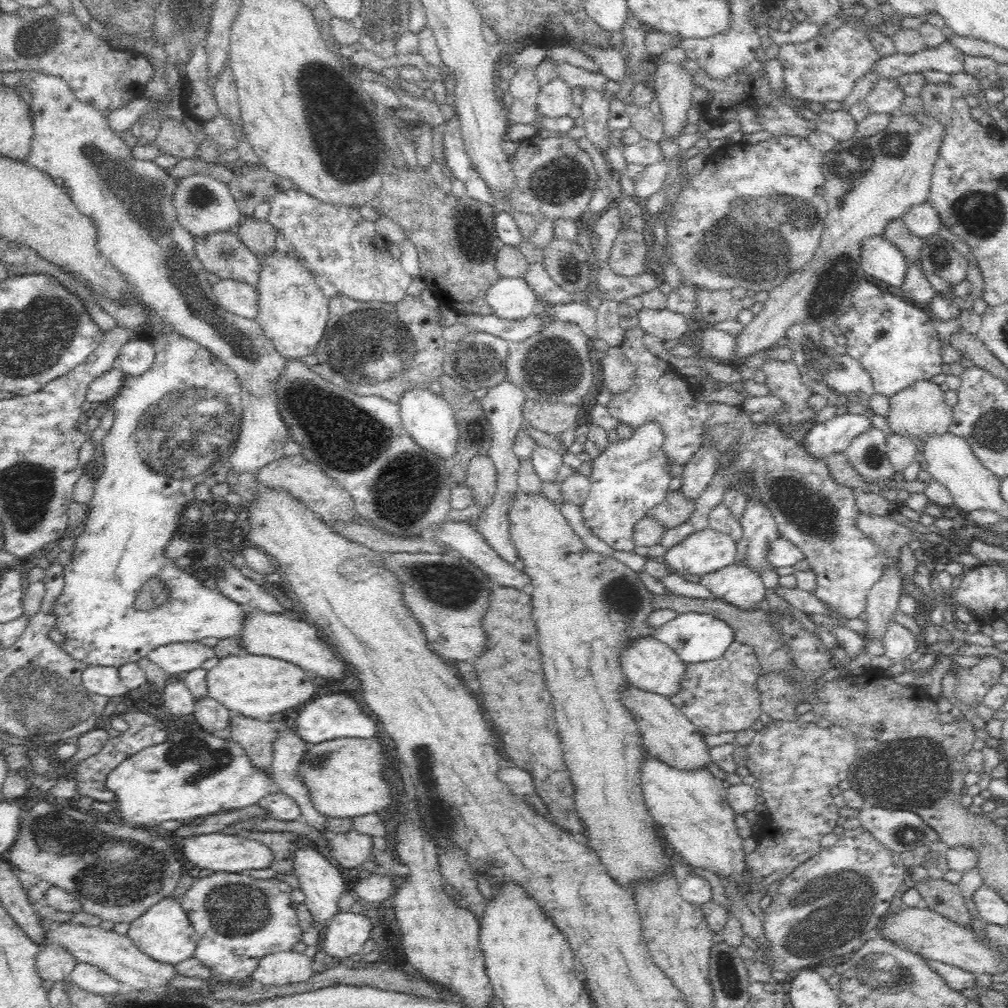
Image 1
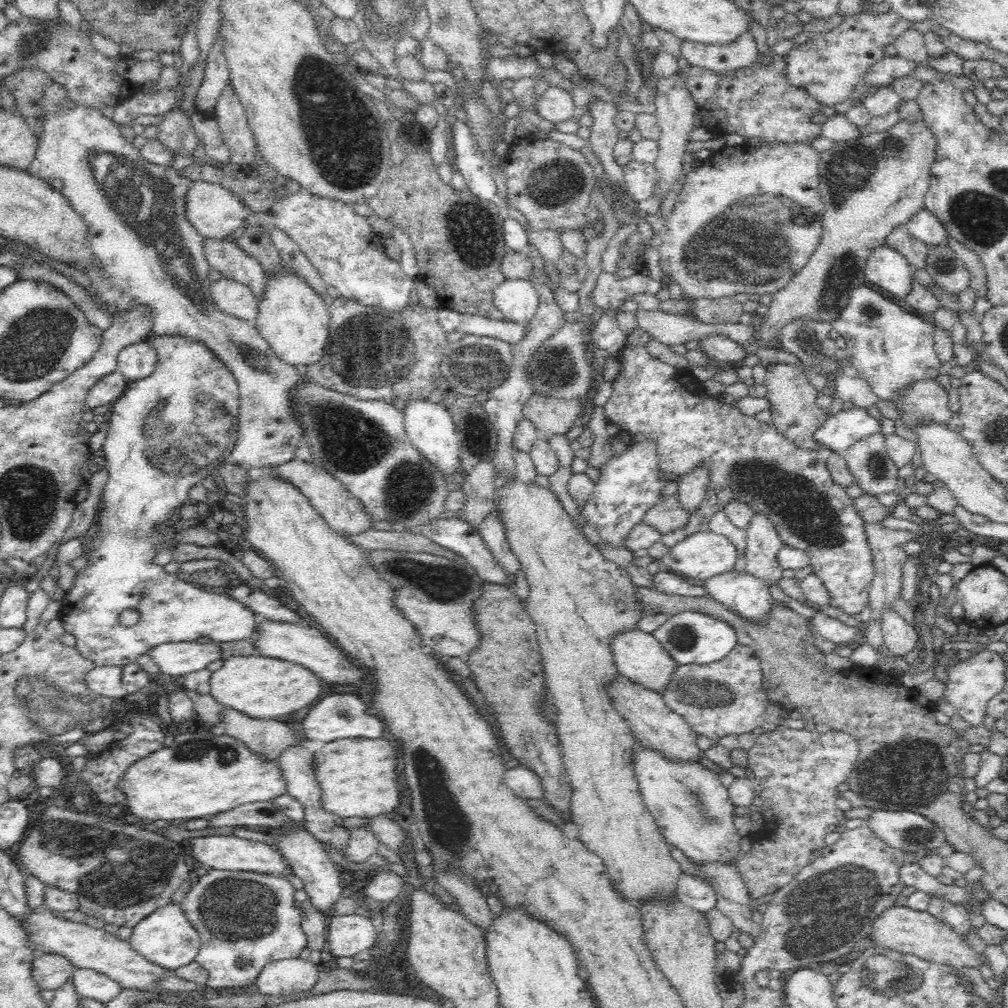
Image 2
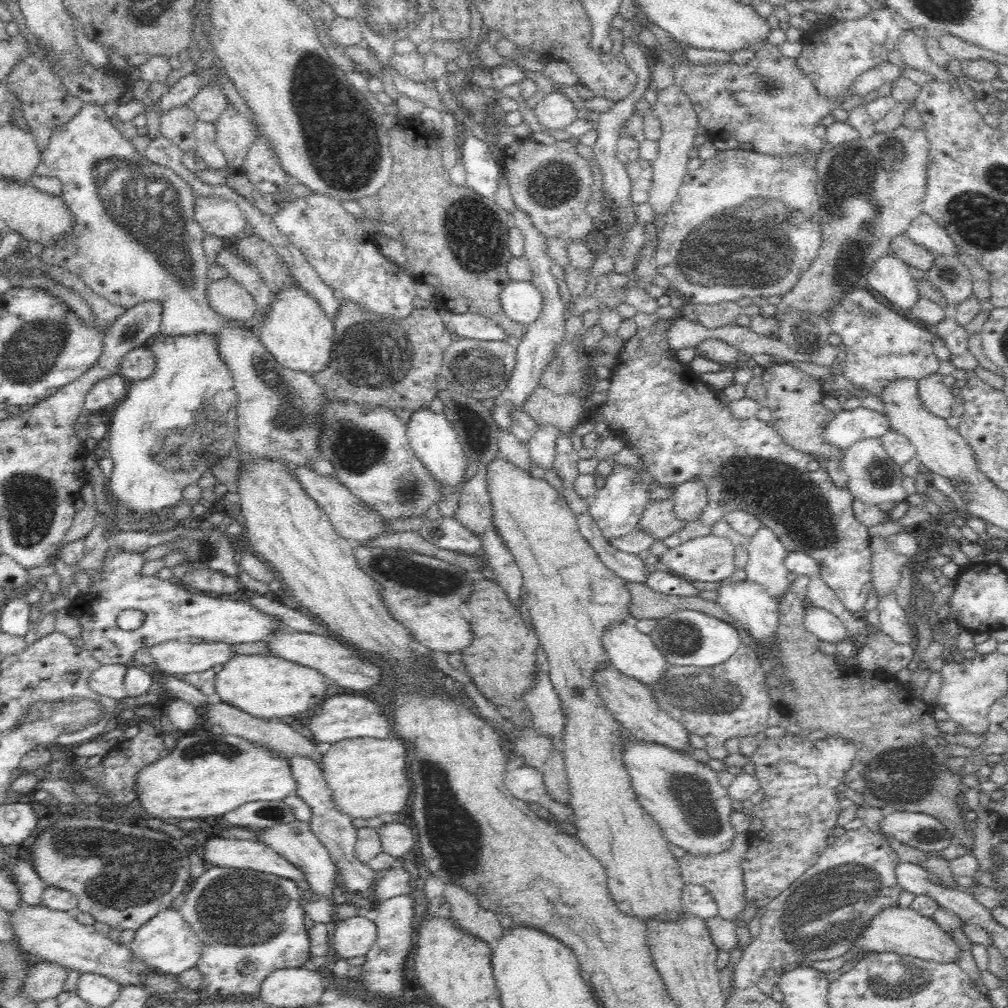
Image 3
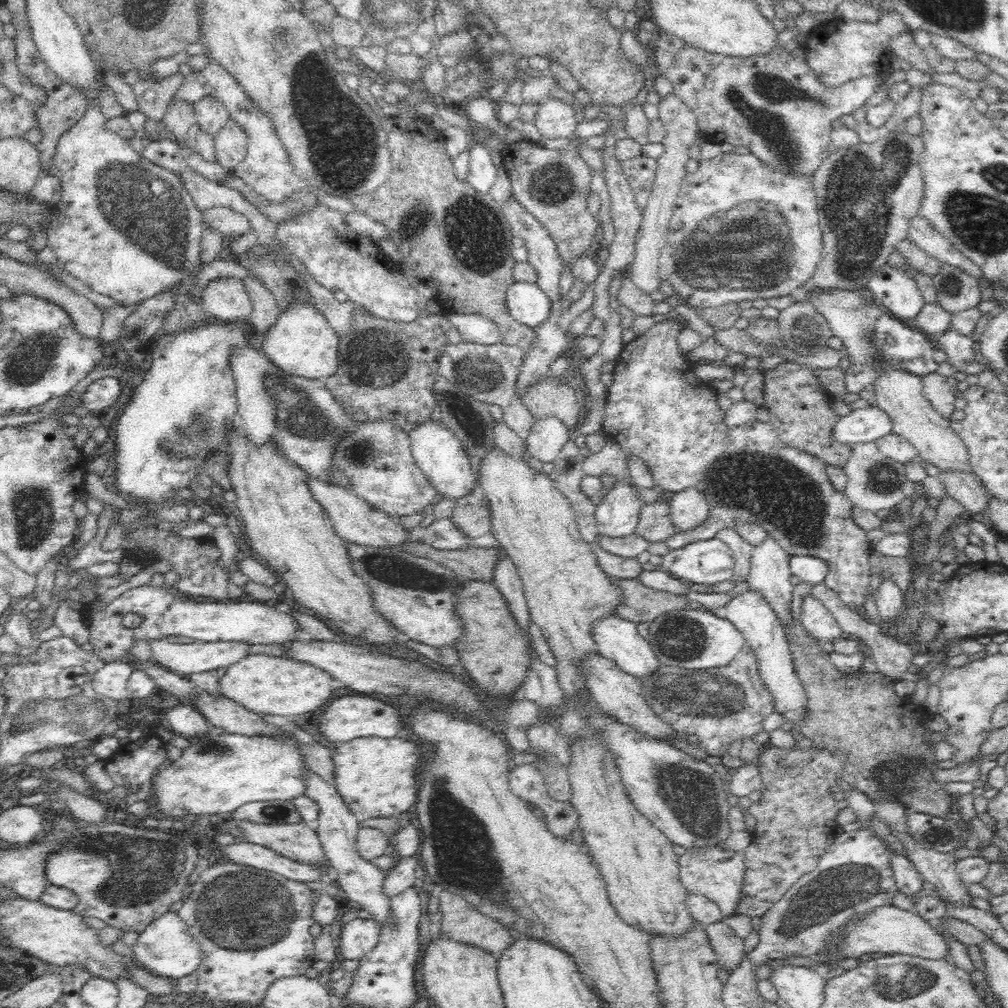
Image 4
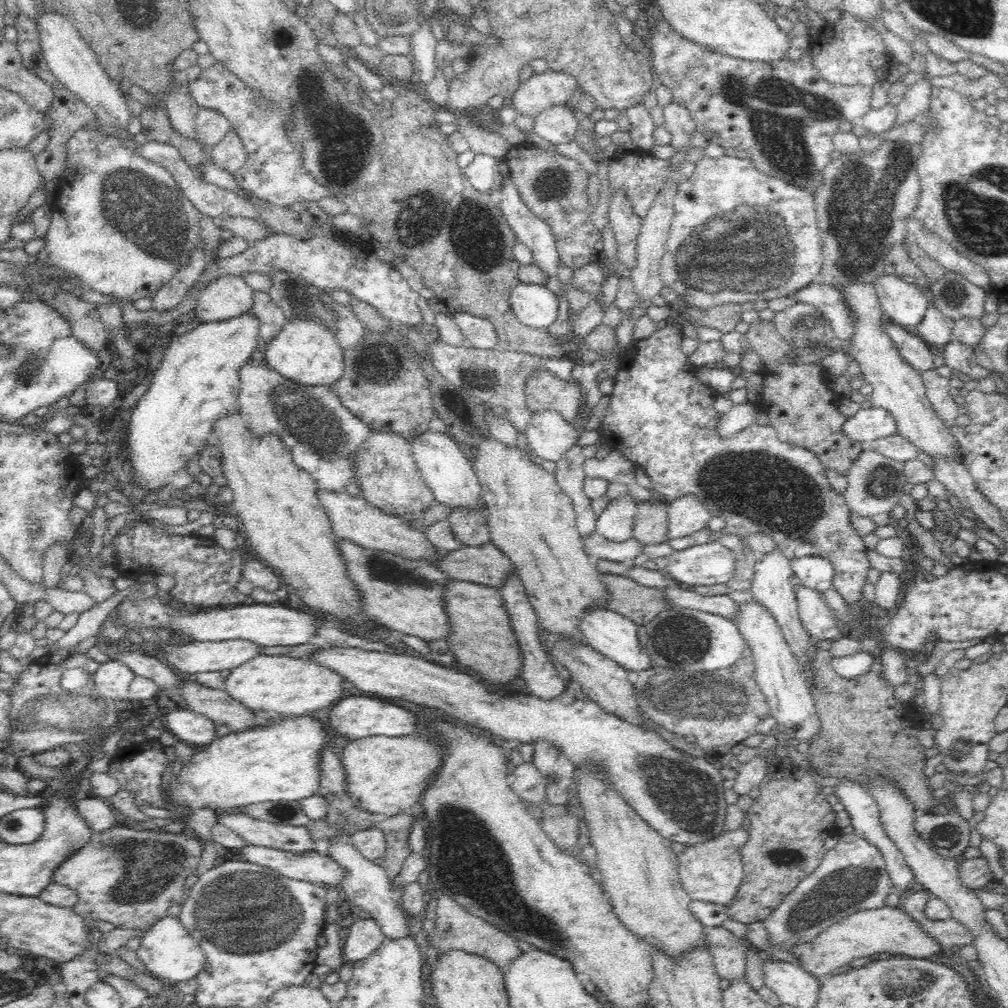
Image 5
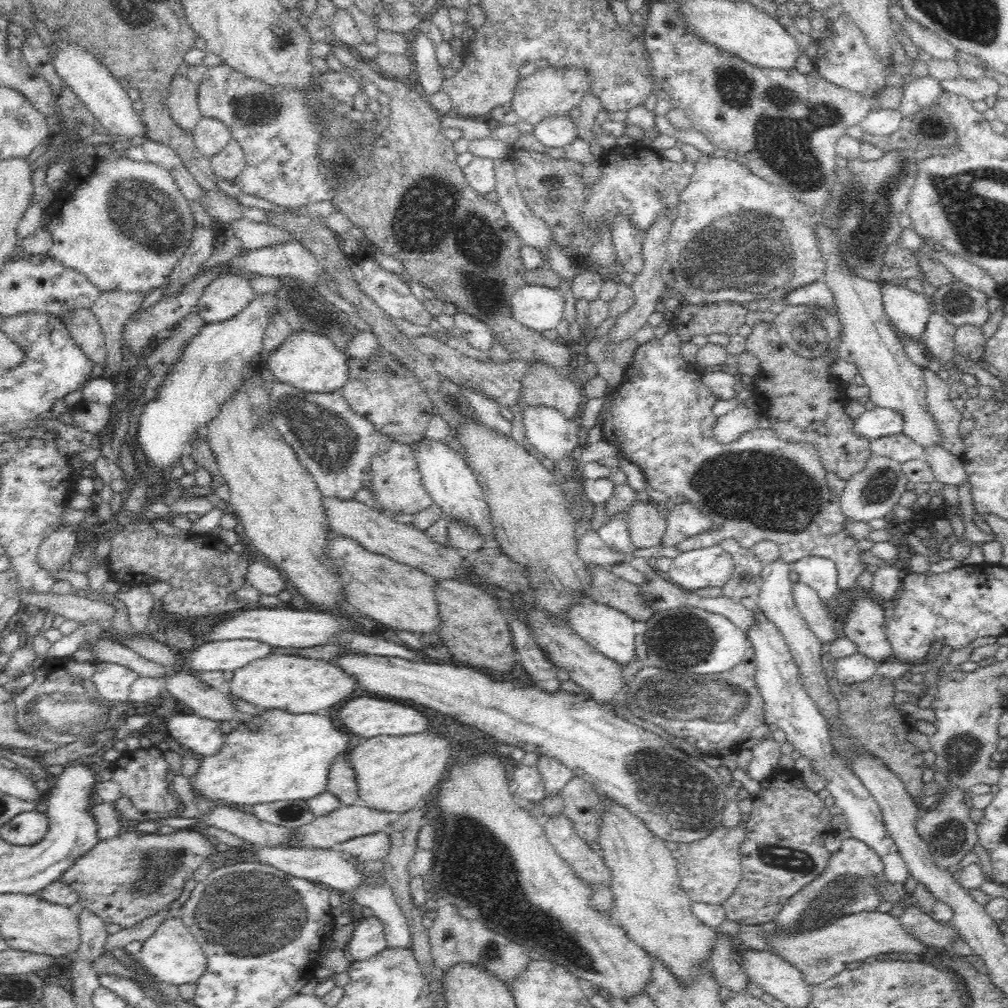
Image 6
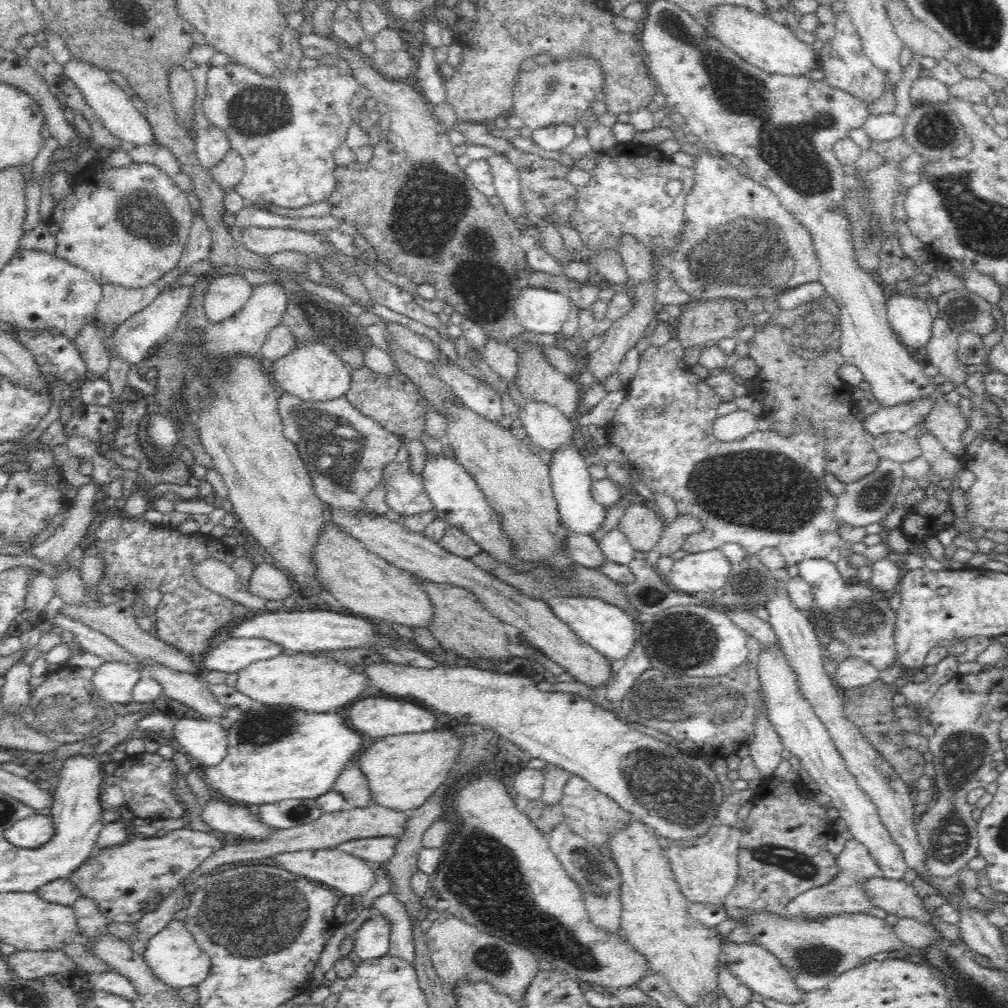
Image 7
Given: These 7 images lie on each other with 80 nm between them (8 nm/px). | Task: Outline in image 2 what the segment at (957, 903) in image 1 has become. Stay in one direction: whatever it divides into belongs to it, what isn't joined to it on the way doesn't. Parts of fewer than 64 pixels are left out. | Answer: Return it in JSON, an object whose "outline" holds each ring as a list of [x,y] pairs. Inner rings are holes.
{"outline":[[[929,896],[929,899],[928,914],[933,915],[940,922],[946,923],[946,926],[949,926],[956,934],[966,939],[971,925],[969,914],[964,910],[964,907],[954,905],[954,903],[950,903],[942,897]]]}

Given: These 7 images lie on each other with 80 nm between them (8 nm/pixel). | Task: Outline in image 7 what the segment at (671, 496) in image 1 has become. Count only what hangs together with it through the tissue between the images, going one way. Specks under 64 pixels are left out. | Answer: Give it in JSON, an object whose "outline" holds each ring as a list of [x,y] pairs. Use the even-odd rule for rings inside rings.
{"outline":[[[639,499],[625,508],[617,525],[632,550],[643,553],[655,549],[665,527],[661,513],[648,509]]]}

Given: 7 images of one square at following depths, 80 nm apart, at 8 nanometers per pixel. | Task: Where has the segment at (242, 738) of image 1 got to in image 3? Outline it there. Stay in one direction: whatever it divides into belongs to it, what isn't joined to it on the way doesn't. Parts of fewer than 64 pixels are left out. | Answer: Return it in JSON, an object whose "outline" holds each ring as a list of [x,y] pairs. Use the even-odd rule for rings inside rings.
{"outline":[[[209,700],[207,708],[202,710],[201,713],[202,715],[206,715],[206,720],[210,720],[210,724],[218,724],[218,726],[224,728],[224,734],[232,734],[240,738],[245,738],[250,742],[265,746],[268,750],[275,750],[275,752],[282,754],[282,757],[292,758],[294,756],[300,756],[301,758],[308,758],[324,772],[322,760],[324,760],[326,754],[318,749],[314,740],[310,740],[305,736],[300,736],[300,734],[294,732],[294,729],[288,726],[288,724],[282,724],[282,722],[278,721],[274,722],[275,719],[263,719],[252,716],[222,701],[212,703]]]}

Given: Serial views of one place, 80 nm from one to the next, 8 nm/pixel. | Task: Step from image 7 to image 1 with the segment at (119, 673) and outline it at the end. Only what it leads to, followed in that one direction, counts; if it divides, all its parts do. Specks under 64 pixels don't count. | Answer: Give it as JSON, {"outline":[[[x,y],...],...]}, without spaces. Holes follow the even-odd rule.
{"outline":[[[112,666],[89,667],[82,673],[82,683],[92,696],[120,696],[122,689],[119,678],[119,668]]]}

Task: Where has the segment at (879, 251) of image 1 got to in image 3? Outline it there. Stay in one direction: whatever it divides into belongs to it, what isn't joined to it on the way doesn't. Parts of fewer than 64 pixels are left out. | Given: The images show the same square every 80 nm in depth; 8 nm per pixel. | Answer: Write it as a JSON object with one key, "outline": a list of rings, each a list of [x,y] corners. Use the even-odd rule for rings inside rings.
{"outline":[[[882,255],[871,269],[867,289],[894,311],[908,316],[921,296],[906,263],[896,255]]]}

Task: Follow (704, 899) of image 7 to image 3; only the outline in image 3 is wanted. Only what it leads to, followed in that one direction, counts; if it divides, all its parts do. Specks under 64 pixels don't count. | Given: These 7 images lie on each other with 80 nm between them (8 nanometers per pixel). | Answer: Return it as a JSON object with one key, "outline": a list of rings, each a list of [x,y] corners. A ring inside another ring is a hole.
{"outline":[[[735,832],[730,846],[718,854],[692,854],[688,852],[678,858],[680,877],[684,886],[704,887],[716,901],[719,918],[726,921],[738,918],[738,915],[744,910],[744,883],[741,864],[749,847],[748,839],[748,833]]]}

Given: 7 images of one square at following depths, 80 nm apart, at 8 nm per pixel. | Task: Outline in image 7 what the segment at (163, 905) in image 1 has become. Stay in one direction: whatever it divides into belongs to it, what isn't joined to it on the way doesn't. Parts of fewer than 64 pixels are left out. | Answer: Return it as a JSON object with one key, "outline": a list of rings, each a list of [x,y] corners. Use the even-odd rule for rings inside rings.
{"outline":[[[180,917],[149,939],[143,955],[154,976],[164,984],[178,990],[189,986],[198,986],[210,974],[211,958],[209,954],[197,945],[193,934],[186,929],[185,923]]]}

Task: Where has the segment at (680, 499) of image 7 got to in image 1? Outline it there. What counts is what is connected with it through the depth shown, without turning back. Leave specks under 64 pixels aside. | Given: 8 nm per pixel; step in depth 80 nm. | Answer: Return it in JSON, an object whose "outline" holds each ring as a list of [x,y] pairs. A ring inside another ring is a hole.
{"outline":[[[639,326],[625,332],[623,344],[620,347],[626,360],[632,364],[634,376],[632,376],[632,384],[624,392],[618,392],[612,396],[606,406],[608,413],[618,420],[620,425],[626,427],[627,432],[638,430],[640,426],[648,424],[647,422],[658,424],[664,438],[662,451],[676,473],[680,472],[702,447],[710,447],[716,453],[716,472],[696,505],[693,517],[686,523],[667,530],[660,539],[662,546],[667,549],[672,548],[687,536],[708,528],[710,512],[723,502],[728,489],[736,489],[742,495],[746,495],[746,498],[754,497],[764,507],[768,507],[776,522],[779,536],[790,541],[804,553],[811,571],[817,578],[815,596],[823,604],[832,608],[834,613],[840,613],[848,618],[857,618],[864,613],[868,591],[882,576],[886,557],[880,551],[880,547],[874,541],[870,541],[858,528],[859,512],[855,505],[857,492],[834,481],[824,456],[810,454],[804,446],[787,436],[776,425],[752,421],[750,415],[746,414],[741,406],[697,400],[694,394],[695,387],[688,382],[688,376],[677,373],[673,366],[658,359],[646,349],[642,341],[644,333]]]}

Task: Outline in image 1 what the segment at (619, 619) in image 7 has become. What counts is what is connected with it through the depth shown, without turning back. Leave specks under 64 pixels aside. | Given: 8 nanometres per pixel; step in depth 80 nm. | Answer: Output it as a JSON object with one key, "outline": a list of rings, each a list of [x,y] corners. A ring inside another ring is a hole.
{"outline":[[[653,635],[629,641],[621,649],[619,660],[627,685],[646,692],[662,694],[662,696],[670,698],[678,693],[681,681],[684,679],[685,663]]]}

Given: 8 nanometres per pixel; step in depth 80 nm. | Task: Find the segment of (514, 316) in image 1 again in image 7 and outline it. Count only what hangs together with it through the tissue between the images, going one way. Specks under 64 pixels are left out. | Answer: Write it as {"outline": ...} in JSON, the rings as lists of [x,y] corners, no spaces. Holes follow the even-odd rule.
{"outline":[[[529,287],[518,294],[514,310],[525,330],[538,334],[560,332],[566,319],[570,318],[570,312],[574,311],[569,296]]]}

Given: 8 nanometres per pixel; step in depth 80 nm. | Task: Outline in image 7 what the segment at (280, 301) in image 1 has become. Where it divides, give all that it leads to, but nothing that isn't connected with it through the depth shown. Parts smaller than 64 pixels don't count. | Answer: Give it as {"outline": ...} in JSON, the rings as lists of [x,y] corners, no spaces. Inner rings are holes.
{"outline":[[[324,343],[298,345],[290,354],[273,362],[268,370],[279,392],[288,393],[300,401],[321,403],[342,398],[351,383],[350,369]]]}

